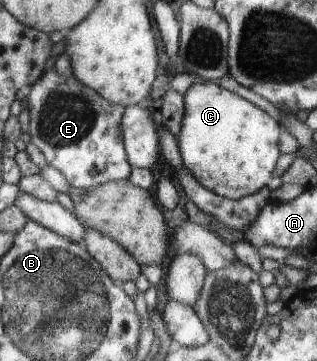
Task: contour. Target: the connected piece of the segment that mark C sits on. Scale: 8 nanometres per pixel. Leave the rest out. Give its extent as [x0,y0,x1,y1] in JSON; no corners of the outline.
[176,80,280,199]

